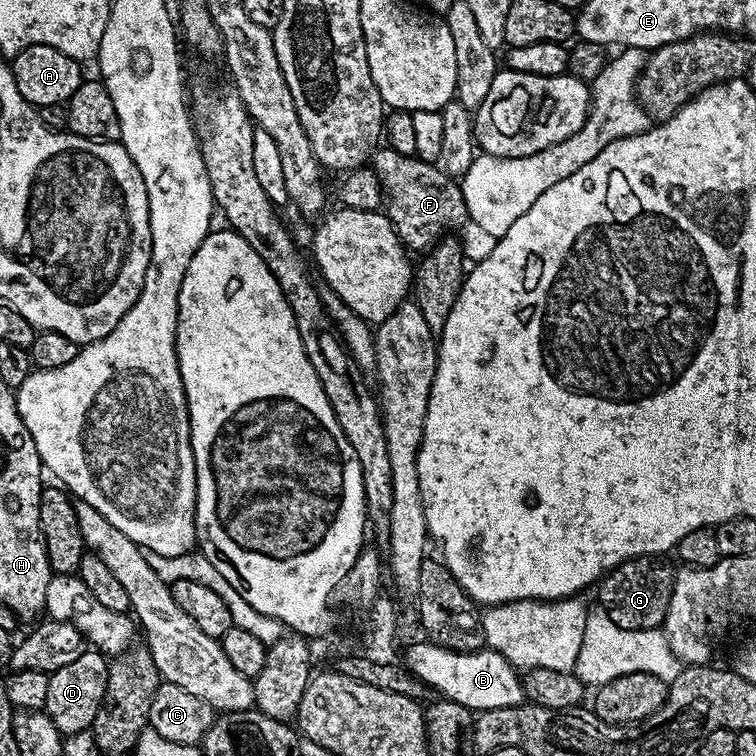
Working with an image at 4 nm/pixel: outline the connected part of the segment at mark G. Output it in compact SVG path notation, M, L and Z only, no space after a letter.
M638 556L634 560L626 560L612 569L607 576L599 581L599 603L609 612L611 621L624 630L642 630L643 628L659 629L666 618L666 610L670 606L670 594L672 593L672 577L674 568L667 564L667 559L656 556Z

